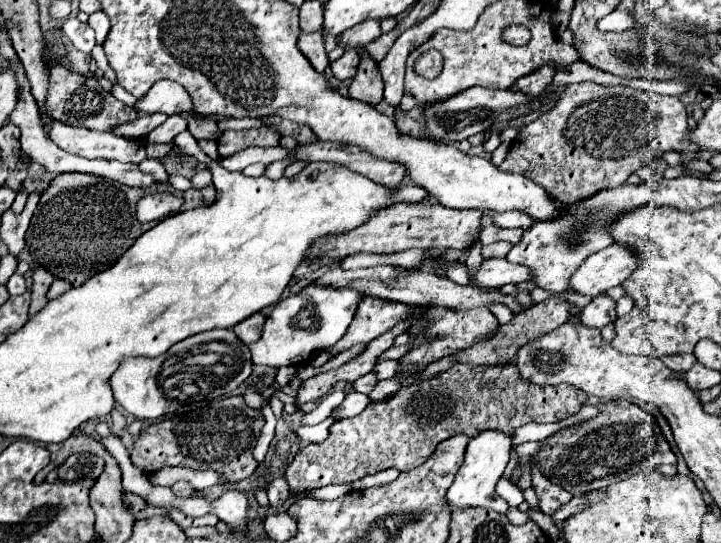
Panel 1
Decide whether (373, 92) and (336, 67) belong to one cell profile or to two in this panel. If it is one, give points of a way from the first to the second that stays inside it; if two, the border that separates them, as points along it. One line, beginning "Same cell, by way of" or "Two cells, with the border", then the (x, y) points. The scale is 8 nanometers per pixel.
Two cells, with the border (353, 79), (356, 76), (357, 66), (360, 62), (360, 56), (359, 54), (357, 54), (356, 49)

